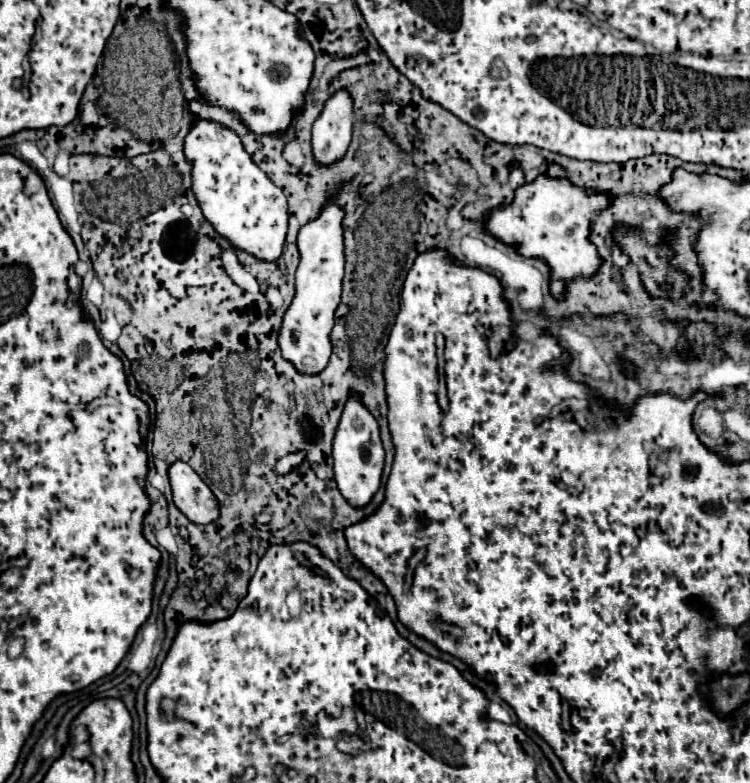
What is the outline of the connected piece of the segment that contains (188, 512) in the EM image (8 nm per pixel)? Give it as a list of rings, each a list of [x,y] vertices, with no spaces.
[[[175,462],[169,468],[175,506],[195,524],[211,524],[219,518],[219,502],[211,488],[185,462]]]

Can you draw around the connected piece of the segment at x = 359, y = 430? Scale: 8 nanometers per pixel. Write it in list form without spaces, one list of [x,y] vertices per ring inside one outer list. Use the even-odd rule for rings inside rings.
[[[353,394],[343,410],[343,416],[337,426],[335,440],[333,440],[337,488],[353,508],[365,508],[371,502],[373,494],[379,490],[381,472],[383,472],[383,456],[385,454],[383,454],[383,446],[381,446],[381,438],[379,438],[377,420],[361,404],[359,396]]]

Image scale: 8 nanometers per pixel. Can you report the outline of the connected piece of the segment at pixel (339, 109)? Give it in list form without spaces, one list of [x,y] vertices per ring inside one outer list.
[[[345,90],[335,92],[313,124],[313,156],[315,162],[331,166],[339,162],[351,142],[353,100]]]

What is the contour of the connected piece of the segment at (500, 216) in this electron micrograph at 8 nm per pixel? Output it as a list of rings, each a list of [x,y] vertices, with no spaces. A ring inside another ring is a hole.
[[[539,174],[533,182],[515,190],[511,204],[499,204],[483,218],[487,234],[511,246],[525,258],[539,258],[551,270],[549,292],[555,300],[565,300],[567,282],[573,278],[591,278],[603,264],[597,246],[589,240],[591,220],[611,206],[613,196],[607,192],[575,186],[569,178],[551,178]]]

